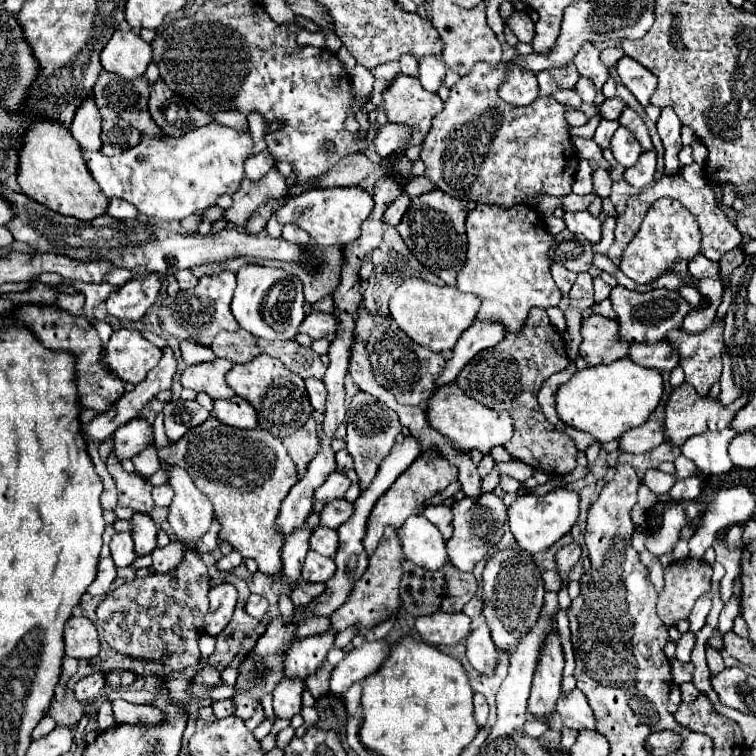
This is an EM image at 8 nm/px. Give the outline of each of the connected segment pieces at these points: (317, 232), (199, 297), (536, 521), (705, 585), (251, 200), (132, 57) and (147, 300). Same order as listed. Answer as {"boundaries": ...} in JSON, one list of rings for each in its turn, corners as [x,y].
{"boundaries":[[[[335,187],[335,189],[311,189],[297,197],[291,197],[275,215],[279,223],[295,221],[305,227],[315,245],[347,245],[361,235],[361,223],[373,209],[371,195],[361,187]]],[[[225,271],[213,277],[201,277],[197,287],[189,293],[185,293],[185,301],[189,303],[179,303],[175,307],[171,307],[171,297],[167,297],[161,307],[159,307],[159,321],[161,327],[175,339],[191,339],[199,345],[211,347],[211,341],[215,339],[215,335],[219,331],[237,331],[239,325],[235,321],[235,317],[231,315],[231,297],[233,297],[233,289],[235,289],[235,275]]],[[[557,487],[547,495],[531,495],[531,493],[521,495],[509,507],[511,533],[515,535],[517,545],[529,553],[539,553],[557,543],[577,523],[577,517],[579,517],[579,495],[565,487]]],[[[685,557],[669,563],[665,569],[665,587],[659,593],[657,615],[671,627],[681,619],[687,619],[695,601],[709,591],[711,565],[703,559]]],[[[273,167],[263,179],[243,179],[239,191],[231,195],[233,205],[225,209],[225,217],[237,227],[245,227],[247,219],[271,197],[283,197],[287,193],[285,177]]],[[[129,29],[115,31],[101,51],[103,69],[123,79],[143,77],[149,63],[151,63],[151,45]]],[[[135,273],[125,285],[107,297],[107,311],[117,319],[137,321],[155,303],[159,289],[161,281],[155,273]]]]}

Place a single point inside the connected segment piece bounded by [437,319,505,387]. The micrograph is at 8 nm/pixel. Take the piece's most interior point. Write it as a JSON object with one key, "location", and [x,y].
{"location":[480,335]}

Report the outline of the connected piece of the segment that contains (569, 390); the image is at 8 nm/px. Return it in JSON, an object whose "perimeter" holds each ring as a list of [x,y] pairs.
{"perimeter":[[[631,359],[595,365],[577,371],[557,391],[557,415],[571,427],[589,433],[595,441],[619,441],[625,431],[643,425],[663,397],[663,377],[655,369],[635,365]]]}

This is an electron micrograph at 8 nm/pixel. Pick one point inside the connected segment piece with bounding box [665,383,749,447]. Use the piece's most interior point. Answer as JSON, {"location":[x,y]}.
{"location":[686,414]}

